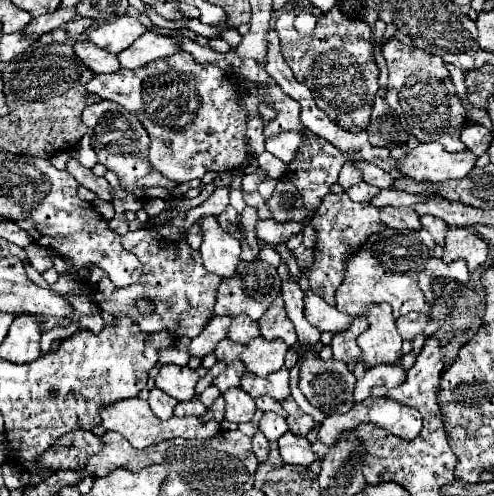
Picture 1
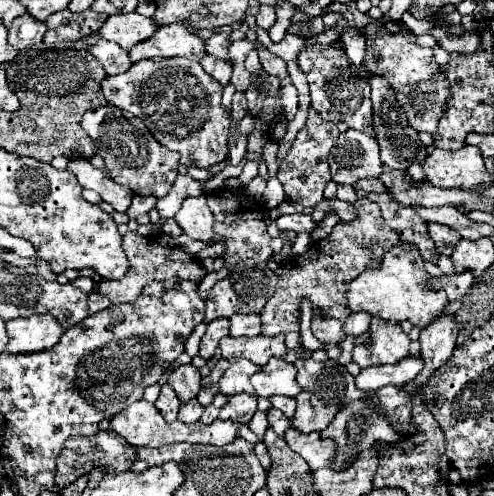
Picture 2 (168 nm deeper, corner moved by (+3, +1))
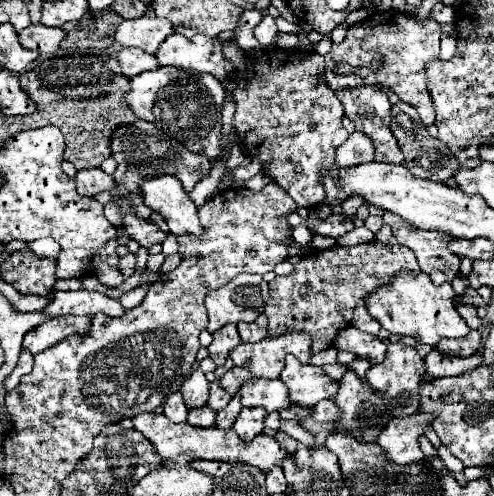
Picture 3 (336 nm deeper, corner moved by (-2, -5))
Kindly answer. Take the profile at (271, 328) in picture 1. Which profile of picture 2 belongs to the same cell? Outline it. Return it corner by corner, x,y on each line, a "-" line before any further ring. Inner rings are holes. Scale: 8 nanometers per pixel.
359,198
355,202
355,208
359,212
359,218
355,222
339,222
327,238
313,242
305,254
291,258
287,264
275,270
275,276
281,278
277,284
277,292
267,300
265,308
261,310
265,336
299,332
303,298
310,299
312,309
322,310
325,318
337,318
343,322
351,314
351,310
345,306
345,290
349,290
349,282
357,278
357,274
379,266
381,258
395,244
399,244
397,232
393,232
385,224
375,202

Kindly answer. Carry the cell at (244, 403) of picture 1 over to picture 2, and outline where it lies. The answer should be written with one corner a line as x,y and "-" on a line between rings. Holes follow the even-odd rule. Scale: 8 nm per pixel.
237,394
231,396
227,406
221,410
219,418
221,420
231,420
231,422
239,422
239,424
247,424
251,420
251,416
257,410
257,396
251,394

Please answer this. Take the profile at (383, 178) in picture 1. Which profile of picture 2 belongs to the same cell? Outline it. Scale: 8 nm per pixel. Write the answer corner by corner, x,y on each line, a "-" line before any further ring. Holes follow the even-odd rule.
359,130
339,134
333,150
329,152
331,180
339,186
353,186
361,178
375,178
381,174
381,166
377,140

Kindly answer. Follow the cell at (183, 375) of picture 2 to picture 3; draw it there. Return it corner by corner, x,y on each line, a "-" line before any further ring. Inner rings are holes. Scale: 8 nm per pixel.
198,368
194,370
186,382
182,384
180,388
182,396
184,396
184,404
188,408
198,408
198,406
204,406
206,400
208,400
208,380
204,376
204,372

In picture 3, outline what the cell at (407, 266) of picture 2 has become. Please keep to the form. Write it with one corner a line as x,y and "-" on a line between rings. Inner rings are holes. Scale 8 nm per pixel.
400,270
392,280
390,284
386,284
386,288
378,288
376,292
372,292
366,300
366,310
370,312
370,316
374,316
382,328
386,328
390,334
398,334
398,336
414,336
418,342
422,344
430,344
434,346
440,338
462,338
470,332
468,324
460,318
460,314
456,312
456,306
454,306
454,290
450,284
442,284
442,286
436,286
432,282
432,278
424,272
410,272
410,270

